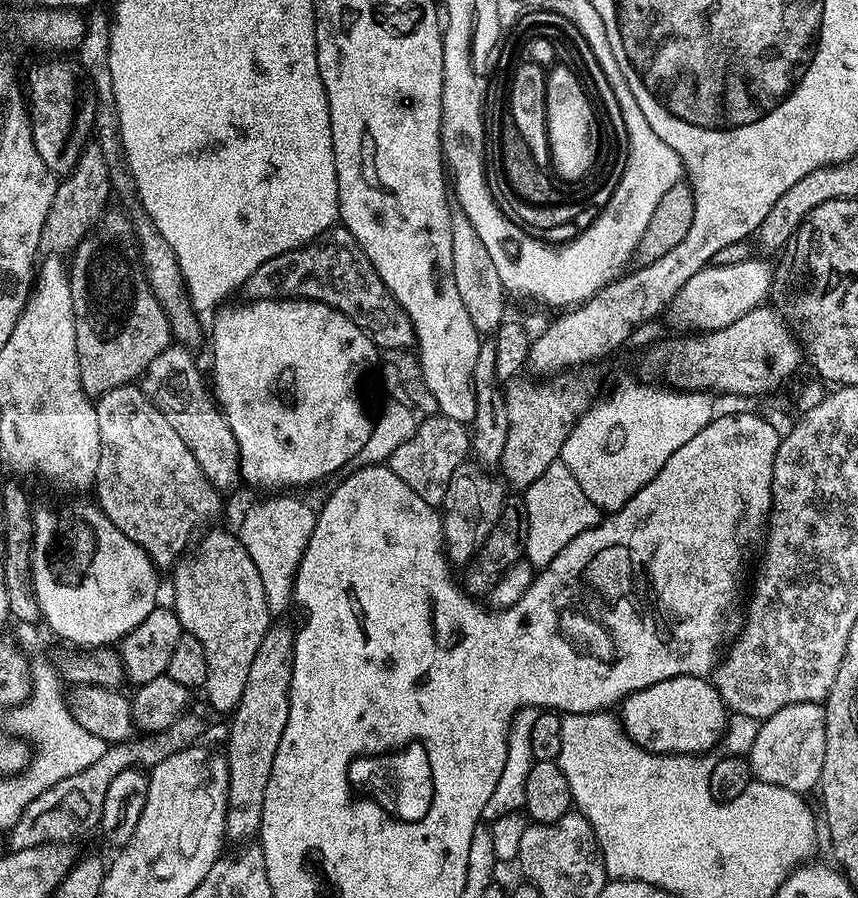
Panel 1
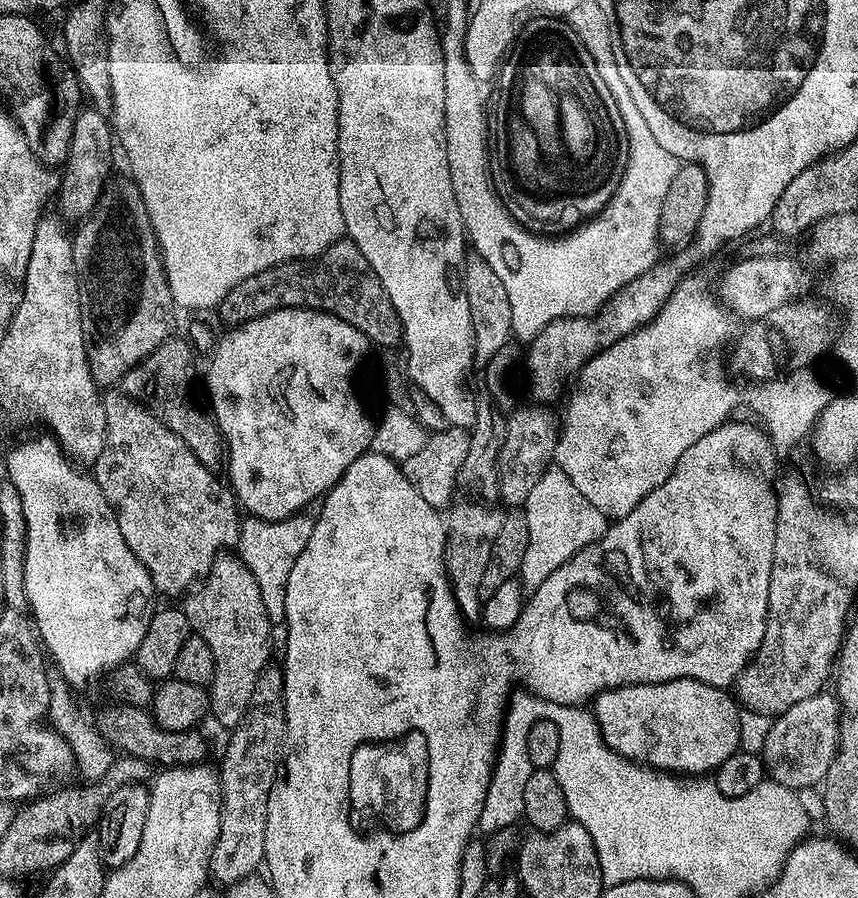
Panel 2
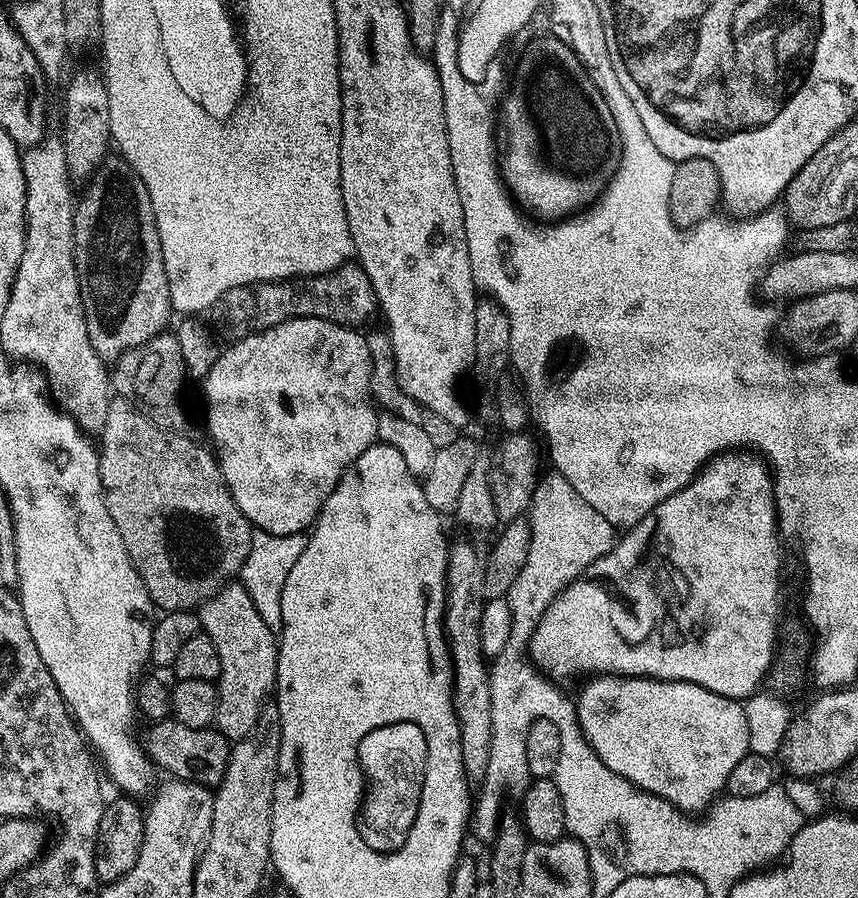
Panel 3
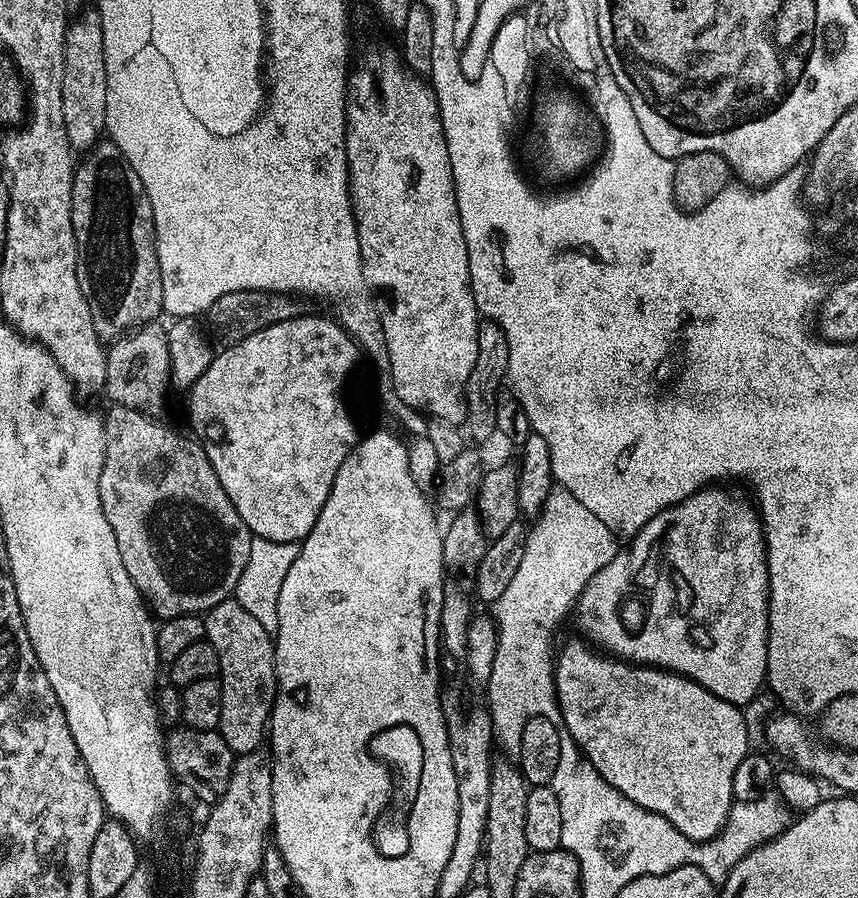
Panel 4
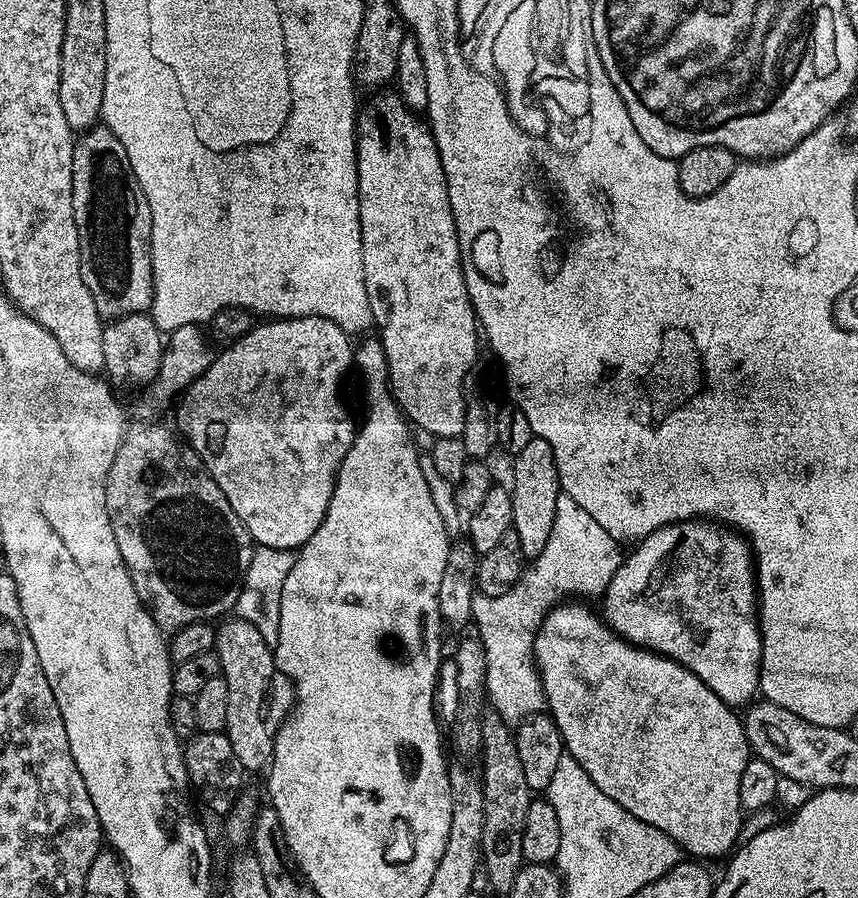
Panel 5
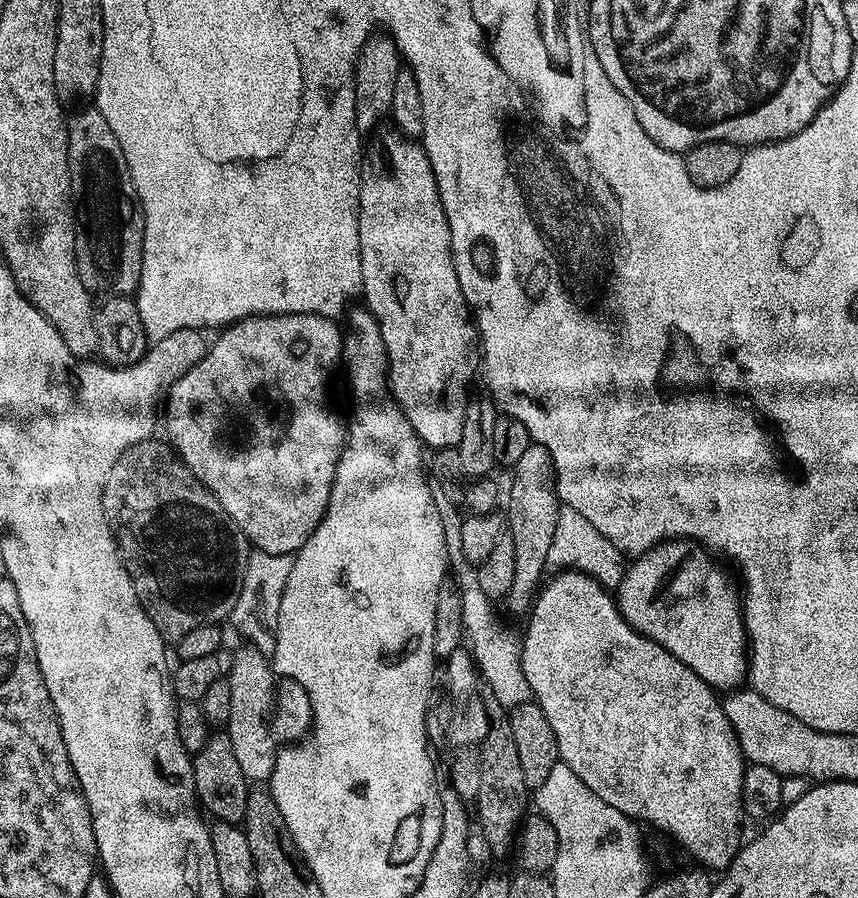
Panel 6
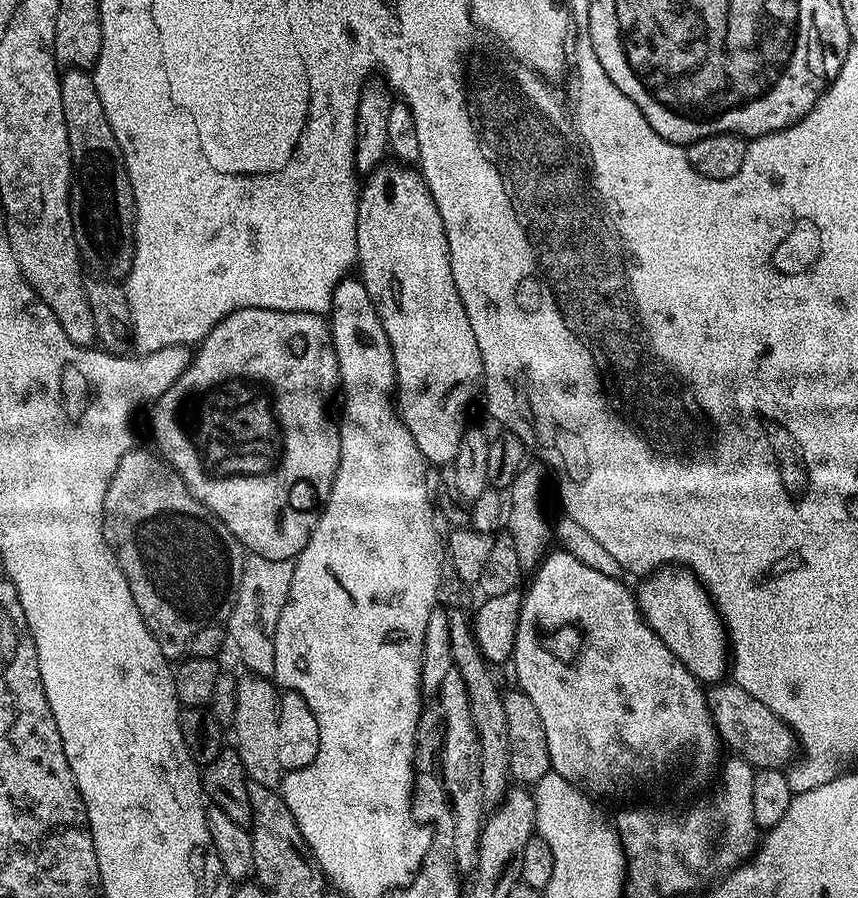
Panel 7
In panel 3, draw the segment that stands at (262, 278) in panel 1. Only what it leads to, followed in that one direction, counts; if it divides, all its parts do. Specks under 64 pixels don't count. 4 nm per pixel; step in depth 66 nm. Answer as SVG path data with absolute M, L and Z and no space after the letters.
M349 262L315 282L301 284L304 284L301 288L295 288L297 285L292 282L267 280L261 284L247 284L226 290L226 294L222 294L222 298L218 298L210 309L210 324L215 335L221 341L235 342L299 316L313 316L345 326L361 326L372 315L377 315L376 291L372 289L370 278L359 263Z

